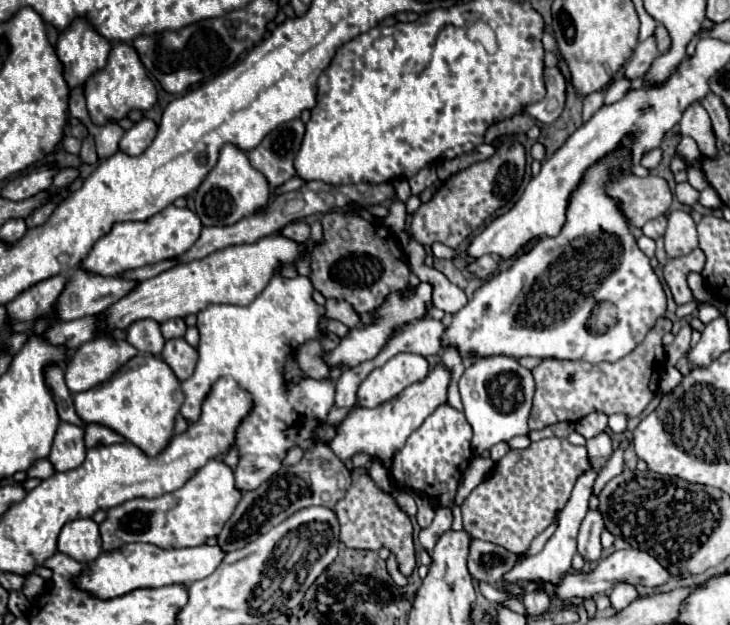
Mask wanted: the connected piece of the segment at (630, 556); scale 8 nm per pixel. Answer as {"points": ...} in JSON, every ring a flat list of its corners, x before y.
{"points":[[625,549,625,551,615,551,611,553,607,559,603,559,593,571,589,573,565,573,559,583,551,583,545,579,535,579,537,589,545,591,551,599,561,599,561,601,569,601,573,597,585,599,585,597,593,597,599,593,605,593,609,589,613,589,613,585,625,581,631,585,647,585,647,587,659,587,669,579,669,573,665,569,661,569,661,565,657,561,653,561,651,555,647,555,645,551,639,549]]}

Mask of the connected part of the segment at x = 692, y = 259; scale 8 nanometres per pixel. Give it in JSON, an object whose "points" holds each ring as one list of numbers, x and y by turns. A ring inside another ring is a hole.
{"points":[[693,249,689,255,673,259,665,265,663,277,671,289,677,305,693,301,693,293,687,285,687,275,691,271,703,271,703,265,705,265,705,253,701,249]]}

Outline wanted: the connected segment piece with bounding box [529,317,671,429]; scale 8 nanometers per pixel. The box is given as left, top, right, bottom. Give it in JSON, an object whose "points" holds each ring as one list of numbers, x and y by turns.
{"points":[[663,317,647,333,643,343,637,345,637,349,615,363,593,365,585,361,543,359,541,365,533,369,537,391,529,415,529,429,543,429,559,421,575,423,593,411,603,411,605,415,625,413,629,417,637,417,649,405,659,387,659,375,665,365,665,349,661,345,661,337,667,331,671,331,671,321]]}

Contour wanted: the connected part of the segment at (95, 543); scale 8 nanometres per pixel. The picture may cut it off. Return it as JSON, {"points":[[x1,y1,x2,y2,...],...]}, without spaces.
{"points":[[75,519,63,525,57,551,83,563,93,563,101,555,101,533,93,519]]}

